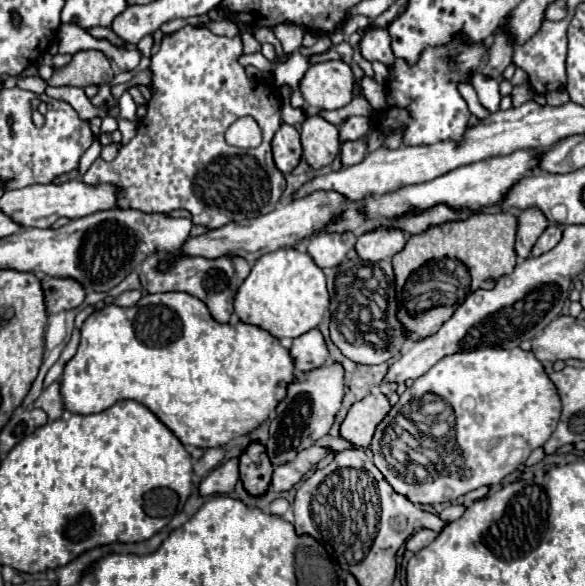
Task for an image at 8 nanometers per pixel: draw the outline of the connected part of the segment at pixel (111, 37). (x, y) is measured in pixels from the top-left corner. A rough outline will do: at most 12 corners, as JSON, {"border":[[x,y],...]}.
{"border":[[91,28],[95,38],[107,38],[115,46],[123,46],[109,28]]}

